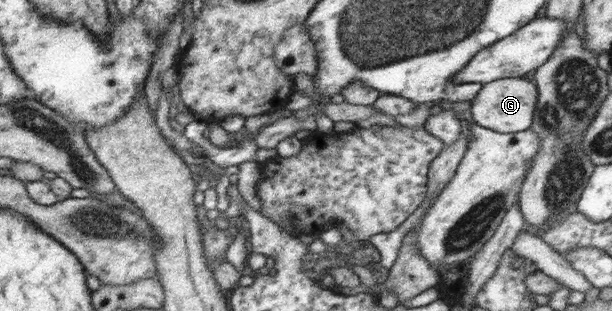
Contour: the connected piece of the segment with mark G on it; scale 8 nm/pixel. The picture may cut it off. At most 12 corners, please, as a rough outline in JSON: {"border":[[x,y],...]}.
{"border":[[536,84],[481,85],[466,117],[500,134],[528,129]]}

